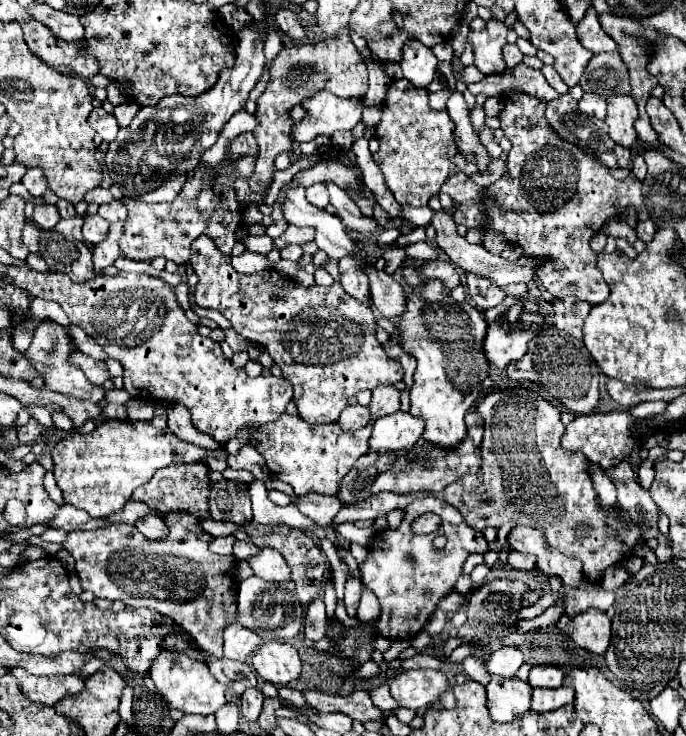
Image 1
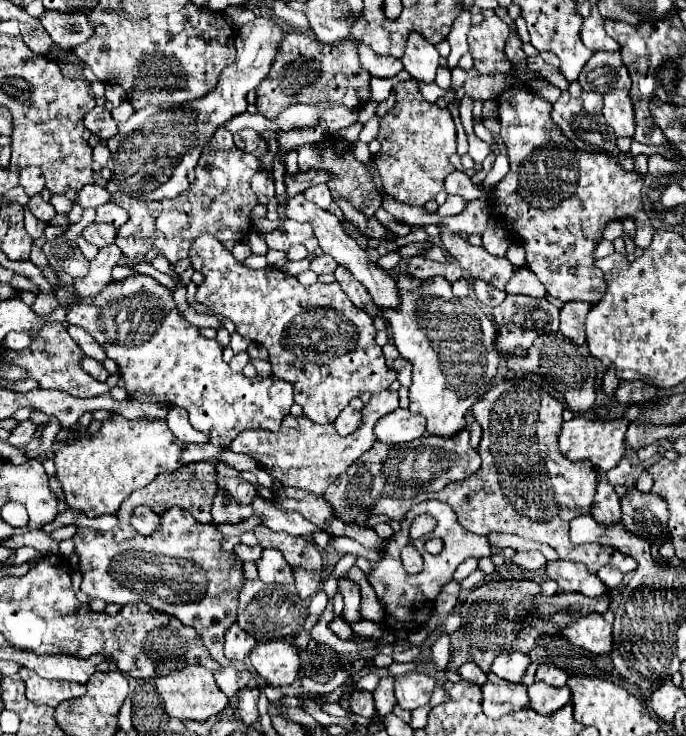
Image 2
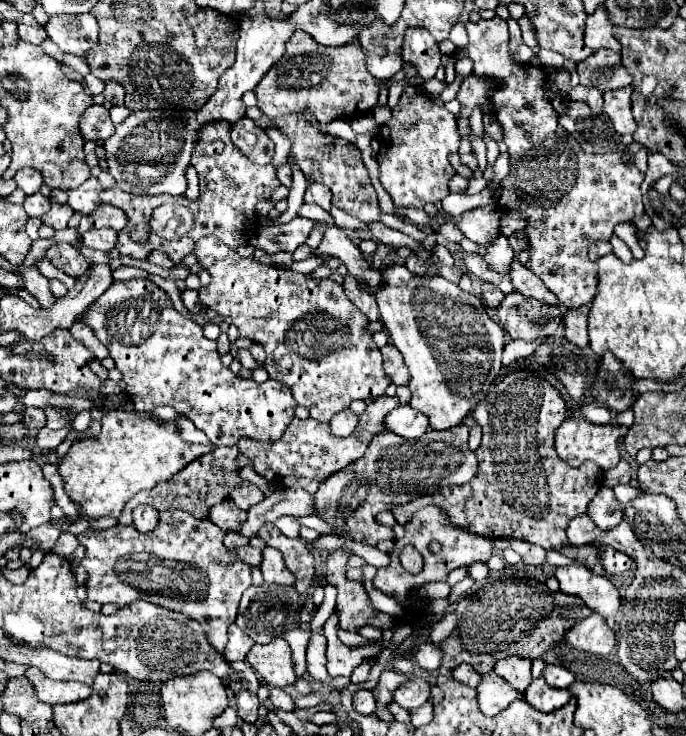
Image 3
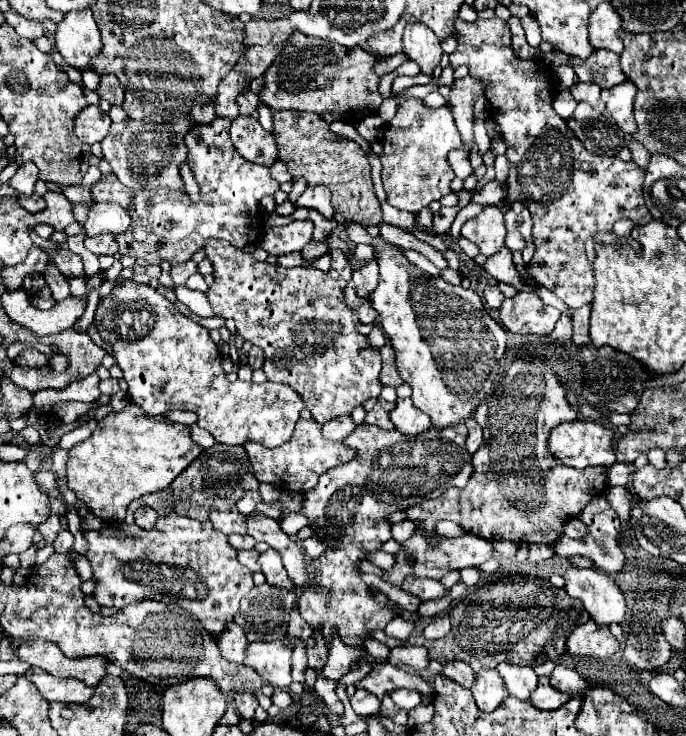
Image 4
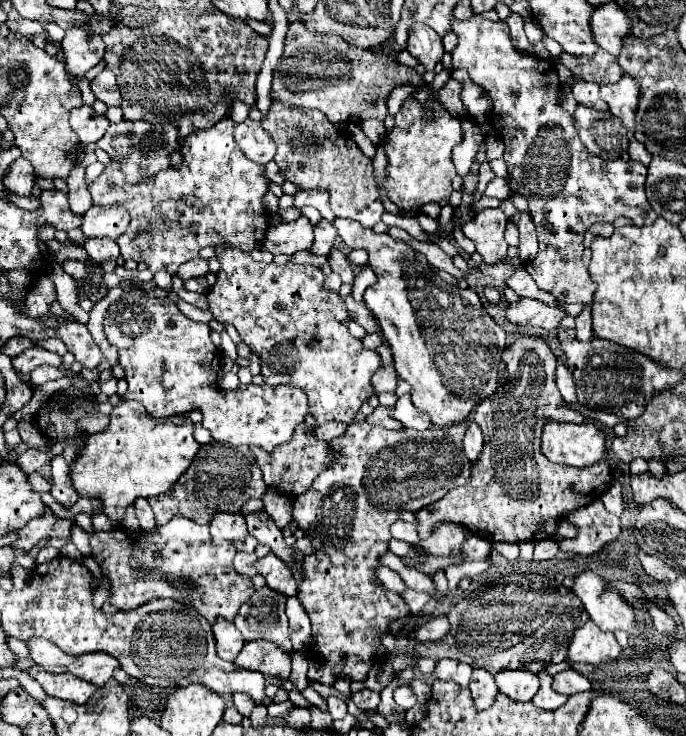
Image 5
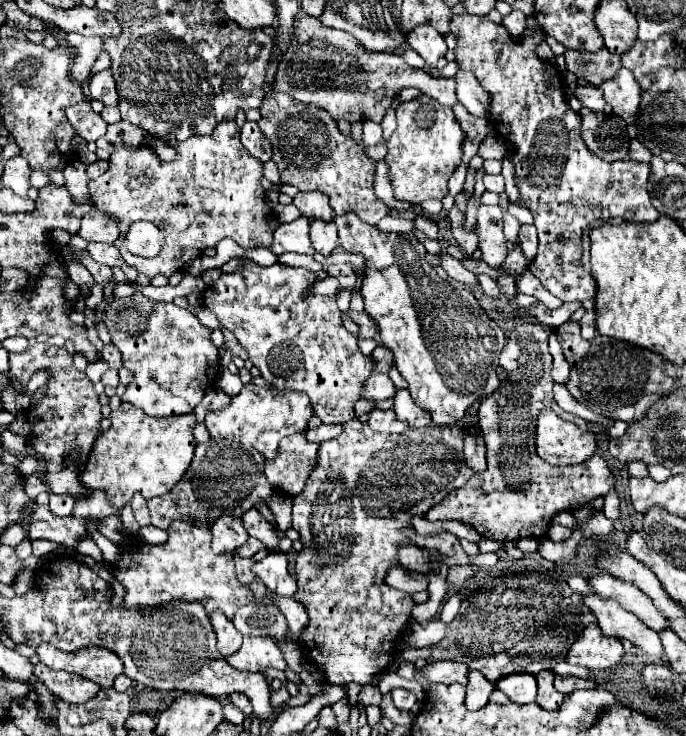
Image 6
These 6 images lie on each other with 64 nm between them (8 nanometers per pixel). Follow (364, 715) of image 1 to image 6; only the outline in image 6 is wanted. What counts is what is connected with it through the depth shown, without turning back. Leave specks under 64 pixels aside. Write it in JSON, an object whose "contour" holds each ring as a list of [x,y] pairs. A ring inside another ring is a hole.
{"contour":[[[366,684],[364,688],[362,688],[362,692],[358,694],[358,704],[362,704],[362,706],[370,706],[370,704],[380,704],[380,698],[382,698],[382,694],[380,694],[380,690],[378,688],[374,688],[374,686],[370,686],[370,684]]]}

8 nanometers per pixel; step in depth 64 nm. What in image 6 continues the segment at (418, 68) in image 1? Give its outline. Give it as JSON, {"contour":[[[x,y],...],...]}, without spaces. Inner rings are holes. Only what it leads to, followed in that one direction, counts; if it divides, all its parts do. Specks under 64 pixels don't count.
{"contour":[[[416,26],[406,36],[406,42],[414,52],[418,52],[426,60],[430,68],[434,68],[438,58],[442,58],[448,50],[442,34],[438,34],[432,26]]]}

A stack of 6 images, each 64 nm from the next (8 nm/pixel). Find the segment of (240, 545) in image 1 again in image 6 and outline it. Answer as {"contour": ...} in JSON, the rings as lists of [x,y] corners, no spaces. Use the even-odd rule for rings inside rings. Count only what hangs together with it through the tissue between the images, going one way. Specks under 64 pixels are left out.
{"contour":[[[234,556],[234,564],[236,564],[236,576],[242,584],[250,584],[256,576],[252,574],[252,564],[254,560],[252,558],[242,558],[242,556]]]}

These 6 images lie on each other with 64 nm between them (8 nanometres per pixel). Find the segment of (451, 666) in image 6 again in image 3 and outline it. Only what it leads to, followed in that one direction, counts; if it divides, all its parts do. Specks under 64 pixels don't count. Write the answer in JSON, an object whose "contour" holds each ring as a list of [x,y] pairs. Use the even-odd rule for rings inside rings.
{"contour":[[[460,664],[460,666],[456,666],[456,668],[452,670],[452,674],[454,674],[454,678],[456,678],[458,682],[464,682],[464,684],[468,684],[468,686],[472,686],[472,688],[476,688],[476,686],[480,684],[480,674],[478,674],[470,664]]]}

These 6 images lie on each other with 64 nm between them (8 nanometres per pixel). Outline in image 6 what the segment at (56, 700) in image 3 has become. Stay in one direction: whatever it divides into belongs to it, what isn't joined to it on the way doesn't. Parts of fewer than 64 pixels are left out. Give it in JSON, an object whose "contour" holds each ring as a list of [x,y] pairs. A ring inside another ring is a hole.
{"contour":[[[36,664],[34,674],[48,688],[52,696],[66,702],[74,702],[74,704],[84,704],[86,700],[96,696],[96,692],[100,690],[98,684],[84,680],[82,676],[60,672],[60,670],[56,672],[52,668],[46,668],[44,664]]]}

